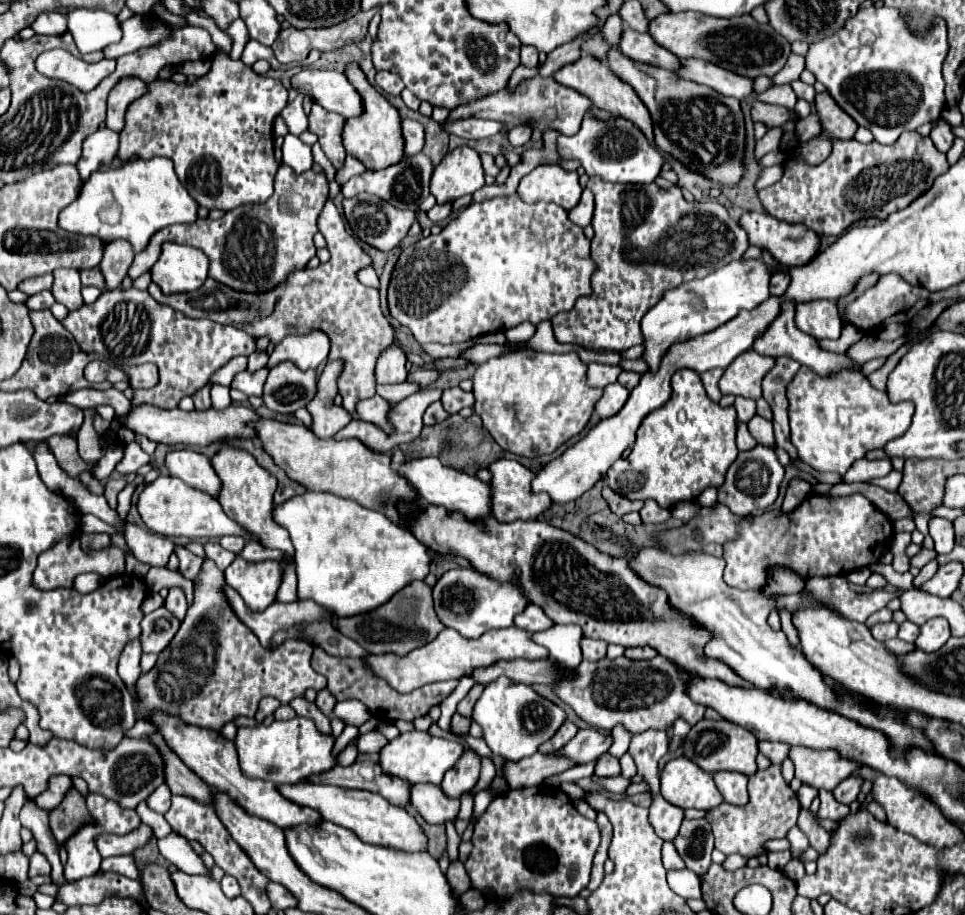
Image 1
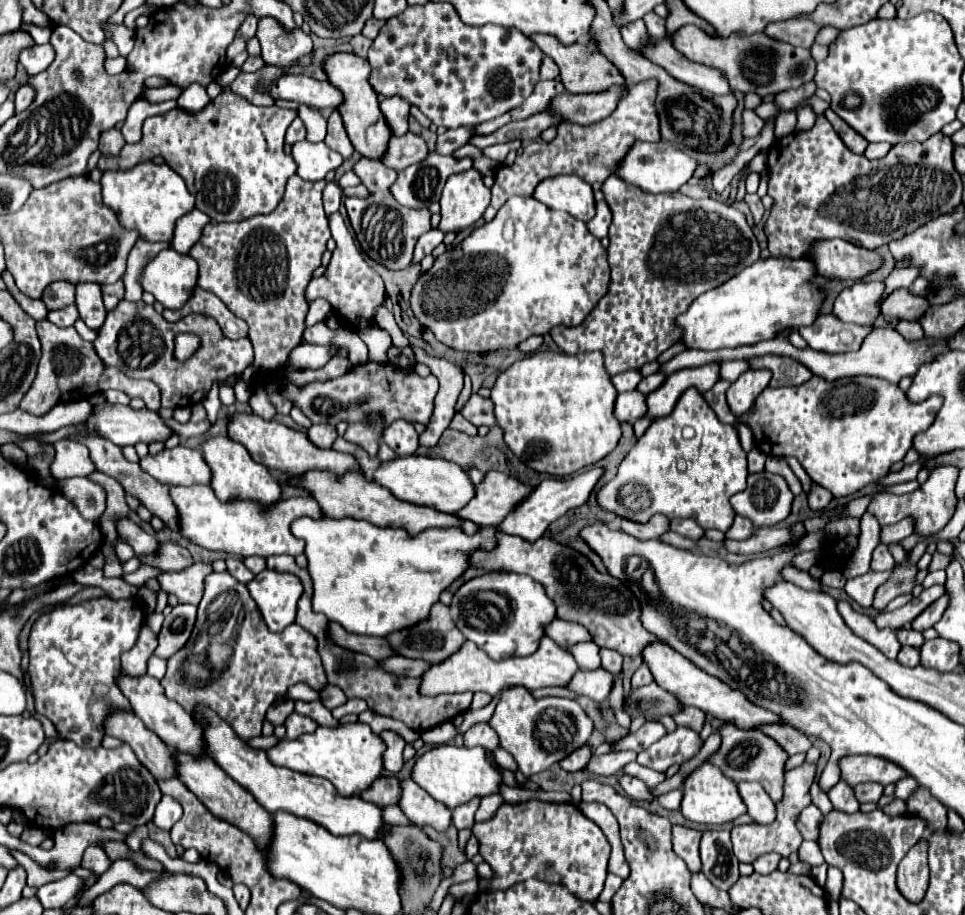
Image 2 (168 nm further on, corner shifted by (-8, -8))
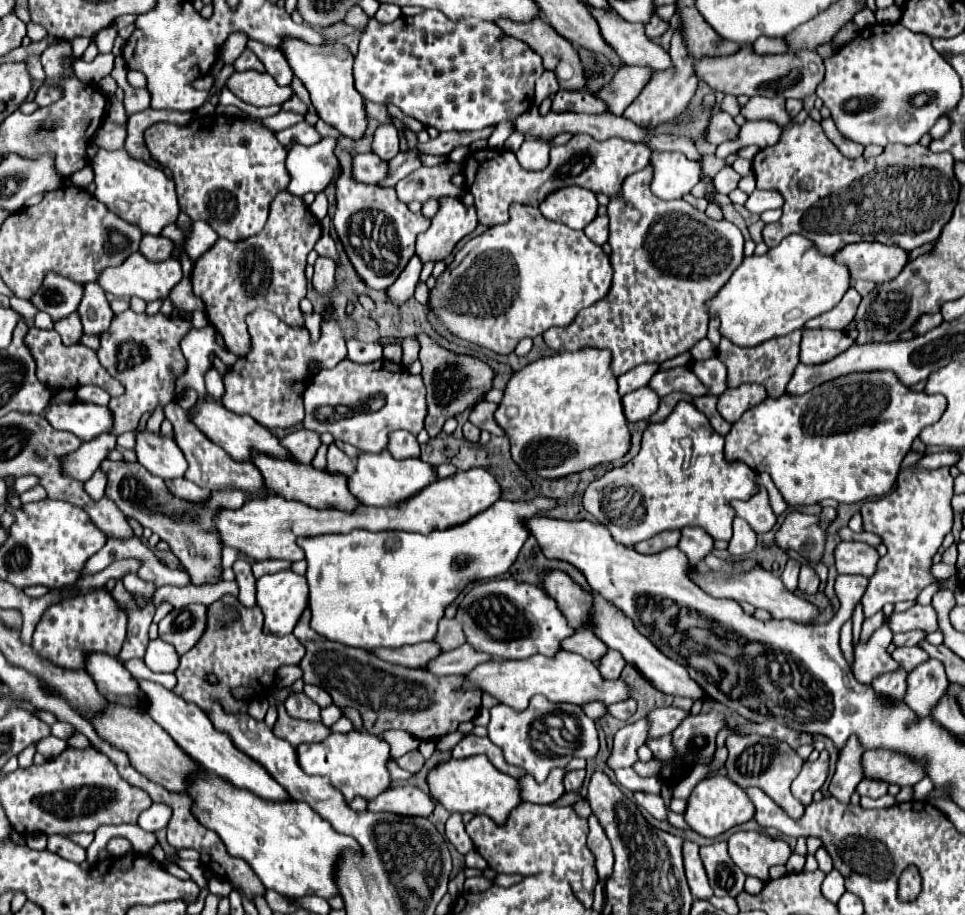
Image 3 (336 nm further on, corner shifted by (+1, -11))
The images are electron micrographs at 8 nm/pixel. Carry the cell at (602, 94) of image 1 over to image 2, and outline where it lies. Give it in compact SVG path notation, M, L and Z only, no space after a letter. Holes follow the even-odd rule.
M531 34L531 38L541 48L543 54L547 54L549 58L555 60L555 64L561 70L561 82L571 94L603 92L613 84L623 84L625 82L625 78L619 74L619 70L601 52L599 54L591 54L591 50L587 50L587 46L583 46L581 42L579 44L571 44L571 46L563 46L557 38L551 38L551 34Z

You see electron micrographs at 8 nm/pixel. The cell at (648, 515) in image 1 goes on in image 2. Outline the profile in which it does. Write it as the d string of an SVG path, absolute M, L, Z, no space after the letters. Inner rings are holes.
M679 518L671 520L671 530L679 532L679 534L691 538L691 540L699 540L699 538L705 536L705 530L691 518L687 518L687 520L679 520Z

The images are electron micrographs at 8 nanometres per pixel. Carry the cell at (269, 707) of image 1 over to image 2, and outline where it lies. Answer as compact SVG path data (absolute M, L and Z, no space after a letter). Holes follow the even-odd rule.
M281 700L277 704L273 704L269 710L267 710L267 720L273 724L273 726L279 726L287 720L287 716L293 712L293 700Z

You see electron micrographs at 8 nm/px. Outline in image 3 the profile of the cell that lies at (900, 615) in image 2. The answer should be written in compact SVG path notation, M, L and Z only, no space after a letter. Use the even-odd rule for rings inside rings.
M912 605L902 613L894 611L886 619L886 625L890 627L892 633L904 633L912 629L922 629L926 633L932 633L938 629L938 621L932 605Z

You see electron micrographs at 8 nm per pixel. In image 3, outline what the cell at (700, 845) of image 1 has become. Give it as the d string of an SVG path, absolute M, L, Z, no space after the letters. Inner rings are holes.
M724 841L700 847L700 859L704 863L710 887L714 889L716 897L736 897L744 889L746 875L732 863Z

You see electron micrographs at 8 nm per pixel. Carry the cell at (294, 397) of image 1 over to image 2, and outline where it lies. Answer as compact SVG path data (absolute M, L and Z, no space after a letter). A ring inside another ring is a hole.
M365 362L351 366L343 376L327 380L327 382L311 382L303 388L295 384L283 384L281 394L289 398L295 406L303 410L303 414L313 424L333 424L337 426L341 420L347 424L359 422L359 418L371 418L371 414L383 414L383 430L391 426L395 420L407 420L409 424L429 424L431 418L431 406L429 398L437 394L437 378L429 374L427 378L421 378L417 372L403 372L399 366L387 362Z

